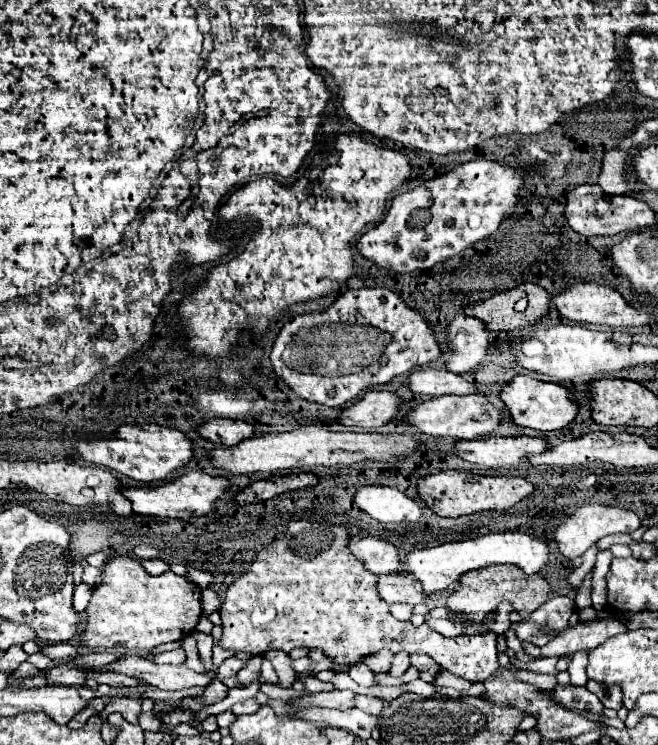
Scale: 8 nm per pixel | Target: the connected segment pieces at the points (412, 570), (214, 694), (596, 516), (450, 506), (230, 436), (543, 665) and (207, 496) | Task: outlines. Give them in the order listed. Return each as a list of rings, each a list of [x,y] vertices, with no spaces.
[[[490,533],[484,537],[476,539],[466,539],[466,541],[450,541],[432,549],[420,549],[420,551],[410,551],[404,559],[404,571],[412,575],[416,581],[420,581],[422,589],[426,595],[450,589],[458,577],[466,571],[472,569],[482,569],[494,563],[510,563],[518,565],[524,569],[524,573],[532,575],[542,571],[542,567],[548,561],[548,543],[544,539],[530,537],[526,533]]]
[[[214,679],[214,681],[206,687],[206,691],[204,691],[202,695],[198,695],[198,697],[204,697],[208,703],[216,703],[216,701],[220,701],[220,699],[226,695],[226,691],[228,691],[228,687],[226,687],[222,681]]]
[[[586,503],[582,507],[578,507],[556,531],[554,531],[554,543],[558,545],[558,551],[568,557],[568,559],[576,559],[580,557],[592,543],[600,541],[606,535],[612,533],[632,533],[634,529],[640,527],[640,519],[634,511],[626,511],[626,509],[618,509],[618,507],[606,507],[606,505],[598,505],[598,503]]]
[[[440,471],[420,479],[418,493],[426,501],[426,505],[442,515],[442,517],[462,517],[482,509],[496,509],[504,511],[524,497],[528,497],[536,487],[524,477],[506,477],[506,475],[472,475],[468,471]]]
[[[212,419],[208,423],[204,423],[198,433],[220,445],[220,447],[234,447],[240,441],[246,441],[250,437],[256,435],[256,427],[246,423],[246,421],[234,421],[234,419]]]
[[[544,657],[534,662],[525,663],[523,661],[518,660],[517,658],[510,659],[513,665],[520,669],[526,669],[528,671],[534,671],[535,673],[540,674],[549,674],[556,676],[559,671],[556,669],[556,663],[558,661],[558,657]]]
[[[186,473],[172,479],[160,487],[126,487],[124,495],[132,501],[132,509],[138,515],[158,515],[158,517],[174,517],[174,519],[192,519],[204,517],[216,509],[216,501],[232,487],[228,477],[210,477],[206,473]]]

